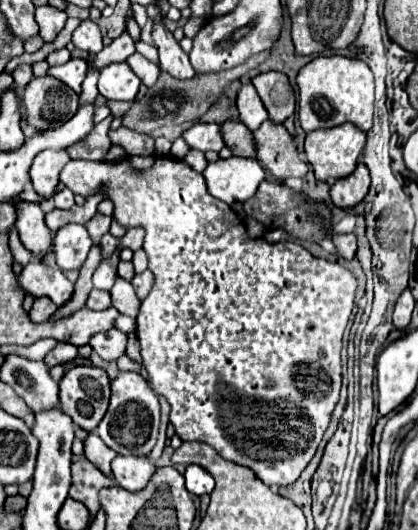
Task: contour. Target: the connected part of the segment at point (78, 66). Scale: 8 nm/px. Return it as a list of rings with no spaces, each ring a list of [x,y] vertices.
[[[69,60],[63,66],[51,66],[47,70],[49,76],[55,76],[57,80],[65,82],[71,90],[81,94],[81,82],[85,80],[87,74],[87,62],[85,60]]]

